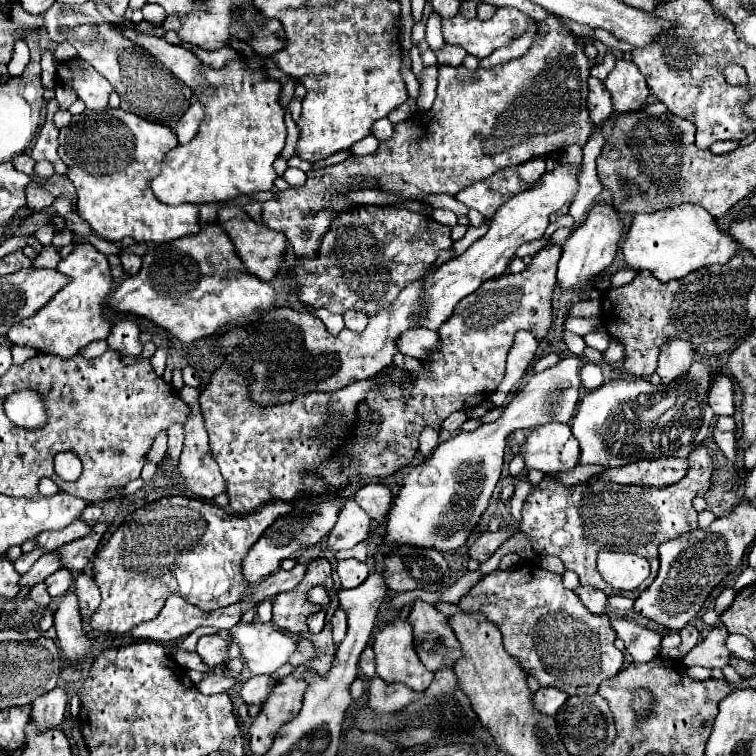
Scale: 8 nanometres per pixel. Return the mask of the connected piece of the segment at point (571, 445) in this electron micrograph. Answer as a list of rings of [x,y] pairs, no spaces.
[[[542,425],[536,427],[522,445],[526,469],[544,473],[570,471],[578,465],[580,449],[572,437],[570,425]]]

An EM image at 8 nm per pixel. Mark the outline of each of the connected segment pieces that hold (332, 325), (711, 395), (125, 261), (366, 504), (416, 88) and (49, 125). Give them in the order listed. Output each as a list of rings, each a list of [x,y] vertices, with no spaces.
[[[314,309],[314,311],[308,311],[308,313],[320,317],[320,319],[324,321],[324,325],[326,325],[326,329],[328,329],[330,333],[338,333],[338,331],[344,329],[344,319],[342,319],[342,315],[328,313],[326,309]]]
[[[716,375],[708,391],[708,405],[716,415],[734,415],[734,385],[726,375]]]
[[[122,253],[120,261],[122,261],[122,269],[124,269],[126,275],[136,275],[140,271],[140,265],[142,265],[142,257],[140,255]]]
[[[366,483],[364,487],[358,489],[354,499],[378,525],[386,523],[386,515],[388,515],[390,505],[392,505],[392,493],[386,485]]]
[[[408,56],[402,60],[401,72],[409,97],[416,100],[420,92],[420,83],[411,70],[411,60]]]
[[[54,99],[54,101],[48,103],[46,123],[44,123],[44,127],[40,129],[38,139],[36,139],[36,143],[34,143],[32,157],[34,157],[36,161],[42,161],[42,159],[49,161],[54,165],[56,173],[66,173],[68,167],[66,167],[64,161],[58,157],[58,133],[60,133],[60,131],[58,131],[56,125],[52,123],[52,115],[54,115],[56,111],[58,111],[58,103],[56,103],[56,99]]]

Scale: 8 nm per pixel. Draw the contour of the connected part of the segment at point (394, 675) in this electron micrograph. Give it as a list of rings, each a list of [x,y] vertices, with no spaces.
[[[392,613],[394,621],[390,621],[384,629],[380,629],[374,637],[374,653],[376,653],[376,673],[382,677],[382,681],[390,683],[404,683],[412,691],[424,691],[434,675],[422,665],[414,651],[414,639],[412,639],[412,627],[408,621],[398,621],[398,613]]]

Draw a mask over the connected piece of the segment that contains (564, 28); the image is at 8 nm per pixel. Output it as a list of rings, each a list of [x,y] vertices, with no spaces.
[[[548,15],[542,25],[544,33],[536,33],[532,47],[522,57],[508,61],[506,65],[498,65],[494,69],[478,67],[474,71],[468,71],[464,65],[440,65],[436,101],[430,111],[422,113],[420,121],[416,117],[410,127],[408,121],[396,123],[394,135],[386,141],[380,141],[376,155],[354,155],[344,163],[308,171],[308,181],[298,191],[290,187],[262,203],[264,225],[282,231],[298,257],[316,257],[320,241],[324,233],[328,233],[332,219],[342,211],[352,211],[360,207],[360,203],[348,199],[348,193],[354,191],[354,185],[360,185],[360,189],[378,189],[384,193],[394,193],[396,201],[422,201],[438,193],[454,197],[464,187],[482,181],[500,169],[522,165],[534,157],[546,159],[552,153],[560,153],[570,145],[584,147],[594,129],[586,109],[588,77],[590,67],[594,65],[594,61],[588,59],[584,53],[586,37],[574,35],[568,25],[562,25],[558,21],[556,15]]]

